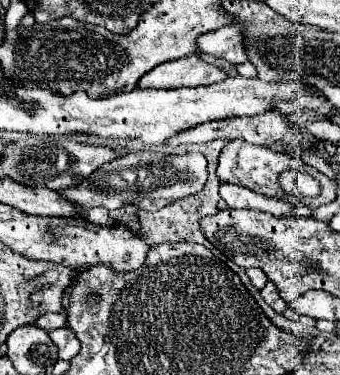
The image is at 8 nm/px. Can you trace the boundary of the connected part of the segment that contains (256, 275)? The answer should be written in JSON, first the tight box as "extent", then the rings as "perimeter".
{"extent":[246,268,268,290],"perimeter":[[[246,268],[246,274],[248,274],[248,278],[252,280],[252,284],[254,284],[258,290],[262,290],[264,284],[268,282],[268,280],[266,280],[266,274],[264,274],[262,270],[258,270],[258,268]]]}

